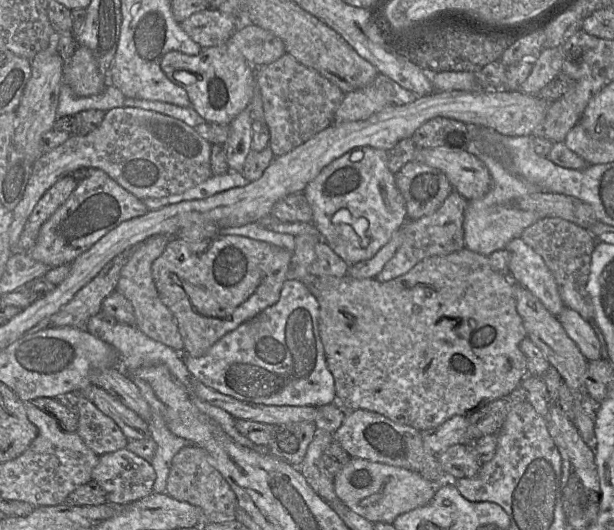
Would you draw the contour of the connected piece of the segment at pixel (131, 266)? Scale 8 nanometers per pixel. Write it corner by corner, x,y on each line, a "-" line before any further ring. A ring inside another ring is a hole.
156,235
138,244
129,252
129,257
121,269
116,291
125,296
132,304
135,315
135,325
149,338
156,340
171,349
181,353
183,341
177,320
164,305
152,277
152,264
165,250
174,236

